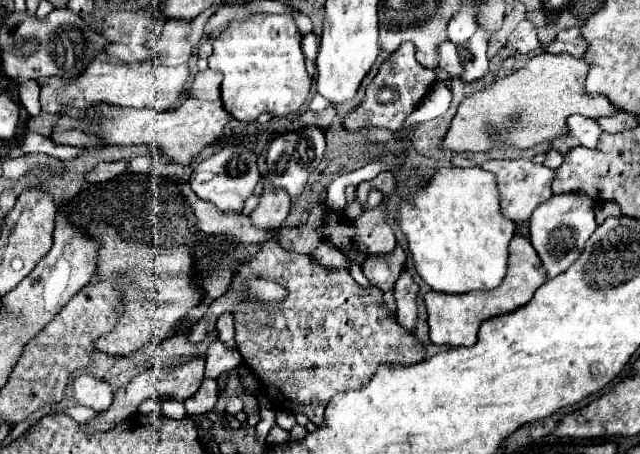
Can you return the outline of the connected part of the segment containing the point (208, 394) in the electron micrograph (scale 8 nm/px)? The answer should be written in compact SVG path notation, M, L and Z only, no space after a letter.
M206 378L202 382L202 386L198 388L198 392L184 402L186 412L190 416L198 416L198 414L210 412L214 408L214 404L216 404L216 398L218 398L218 384L216 384L216 380Z

